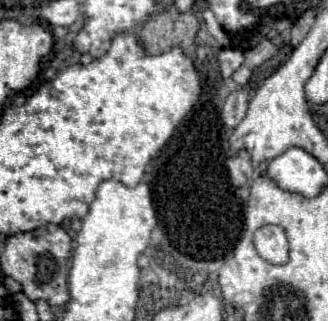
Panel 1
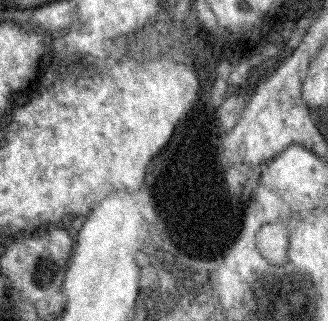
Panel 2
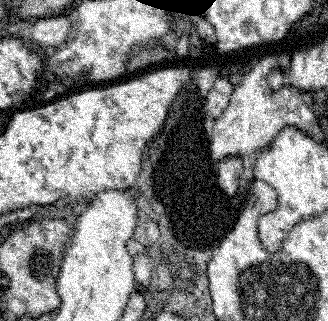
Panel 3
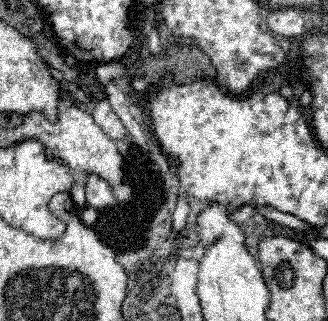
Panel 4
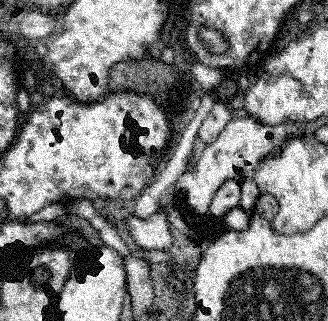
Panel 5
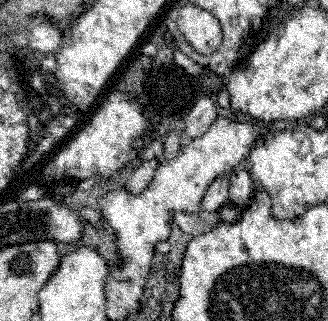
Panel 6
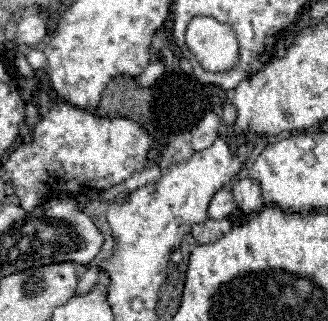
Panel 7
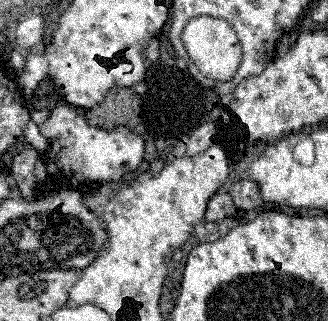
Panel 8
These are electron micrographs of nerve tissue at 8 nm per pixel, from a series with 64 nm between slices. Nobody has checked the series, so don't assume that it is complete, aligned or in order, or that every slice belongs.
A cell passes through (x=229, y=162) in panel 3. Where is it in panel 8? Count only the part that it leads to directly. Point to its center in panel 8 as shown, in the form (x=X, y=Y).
(x=220, y=206)

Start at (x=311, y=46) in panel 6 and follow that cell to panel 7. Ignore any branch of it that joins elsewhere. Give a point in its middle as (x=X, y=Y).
(x=321, y=76)

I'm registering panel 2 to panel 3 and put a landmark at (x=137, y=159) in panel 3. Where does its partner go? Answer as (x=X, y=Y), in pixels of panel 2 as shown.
(x=141, y=172)

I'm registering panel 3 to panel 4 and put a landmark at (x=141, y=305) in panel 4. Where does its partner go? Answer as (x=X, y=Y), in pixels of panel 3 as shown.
(x=183, y=297)

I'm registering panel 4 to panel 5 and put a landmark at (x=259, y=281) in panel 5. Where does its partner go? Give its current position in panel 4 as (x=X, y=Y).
(x=68, y=281)

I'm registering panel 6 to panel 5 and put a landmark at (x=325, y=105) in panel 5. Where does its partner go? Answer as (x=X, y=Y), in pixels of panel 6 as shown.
(x=317, y=97)

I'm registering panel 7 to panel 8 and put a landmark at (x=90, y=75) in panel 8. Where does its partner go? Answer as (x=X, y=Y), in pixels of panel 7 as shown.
(x=90, y=75)

